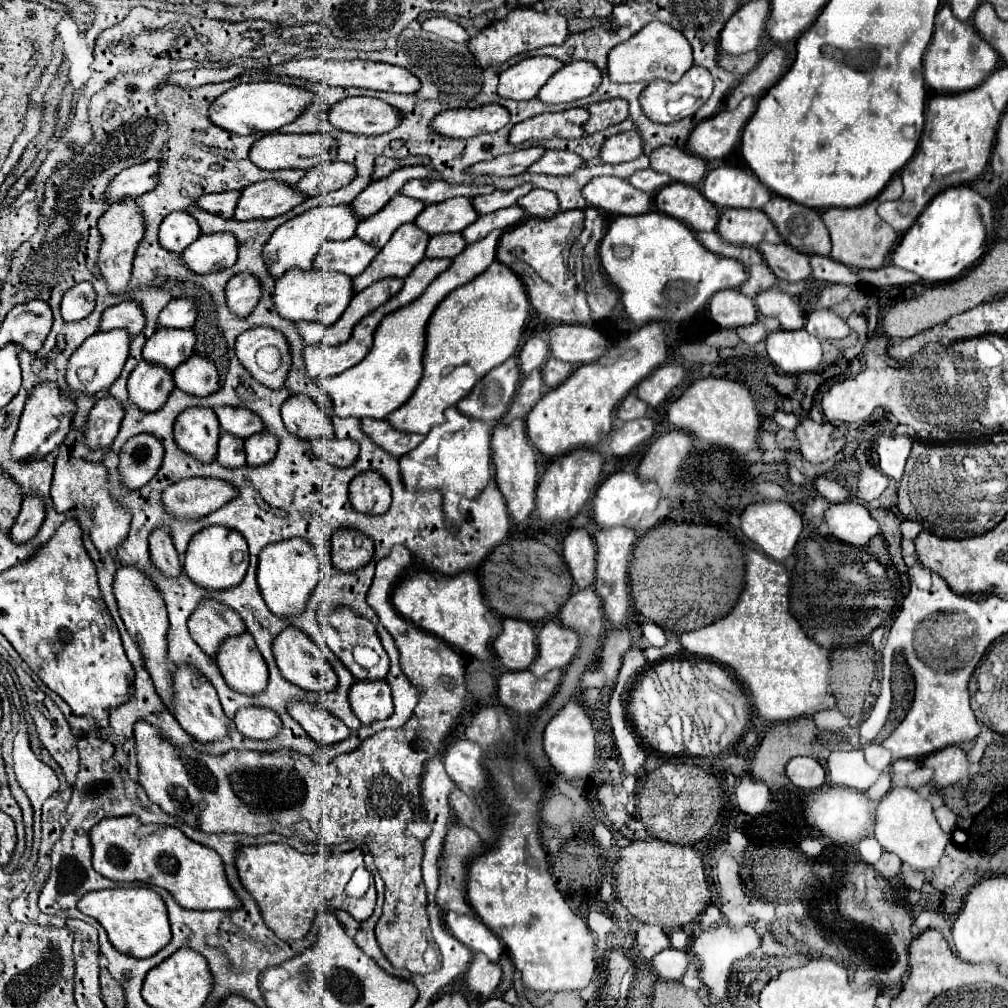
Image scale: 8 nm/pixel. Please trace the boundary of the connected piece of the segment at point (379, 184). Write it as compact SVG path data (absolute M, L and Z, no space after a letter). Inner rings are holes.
M410 166L410 168L400 168L396 172L392 172L390 176L370 182L370 186L366 186L366 190L362 190L352 202L350 208L356 214L356 218L368 218L372 214L376 214L378 210L384 208L384 204L412 178L426 178L426 176L434 176L436 172L424 166Z

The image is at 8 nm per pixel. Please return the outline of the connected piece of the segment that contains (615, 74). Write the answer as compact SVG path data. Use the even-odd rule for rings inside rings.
M652 22L644 26L628 42L618 44L608 54L608 78L610 82L616 84L652 82L652 80L668 80L670 84L676 84L682 78L682 74L690 68L692 68L692 48L688 40L684 40L682 32L662 22Z

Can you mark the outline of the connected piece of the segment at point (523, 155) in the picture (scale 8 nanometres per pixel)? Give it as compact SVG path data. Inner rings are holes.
M536 146L516 150L512 154L504 154L488 162L478 162L470 166L466 172L468 174L488 174L488 176L516 176L516 174L526 172L526 168L534 164L544 152L546 152L544 148L536 148Z

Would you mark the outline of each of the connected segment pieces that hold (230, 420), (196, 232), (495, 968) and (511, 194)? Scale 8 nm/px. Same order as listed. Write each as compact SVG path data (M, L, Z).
M216 408L214 410L222 432L228 432L240 440L246 440L262 432L262 420L246 408Z
M172 212L172 216L166 216L164 222L160 224L158 236L160 236L160 246L164 250L180 254L200 236L200 228L188 212Z
M476 954L466 972L468 990L484 998L488 998L496 990L496 986L500 984L500 978L502 978L500 966L496 962L490 962L484 954Z
M522 184L522 186L516 186L512 190L506 190L506 192L492 192L492 194L486 194L486 196L476 196L472 198L472 206L474 210L482 216L482 214L490 214L490 212L496 212L500 208L508 208L512 204L516 204L518 198L522 198L524 194L528 194L532 190L530 184Z

